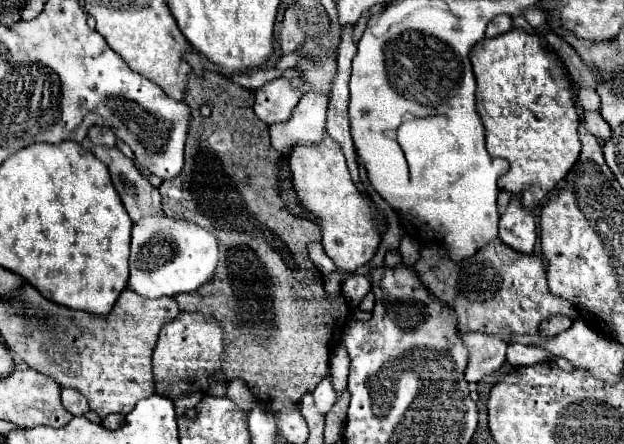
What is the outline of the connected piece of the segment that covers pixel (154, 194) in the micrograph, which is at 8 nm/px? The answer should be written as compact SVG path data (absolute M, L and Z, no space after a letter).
M92 147L90 149L104 165L108 165L112 183L132 219L132 223L138 223L138 219L146 215L162 215L162 199L156 187L146 181L146 177L136 169L134 161L128 159L120 149L116 147Z

